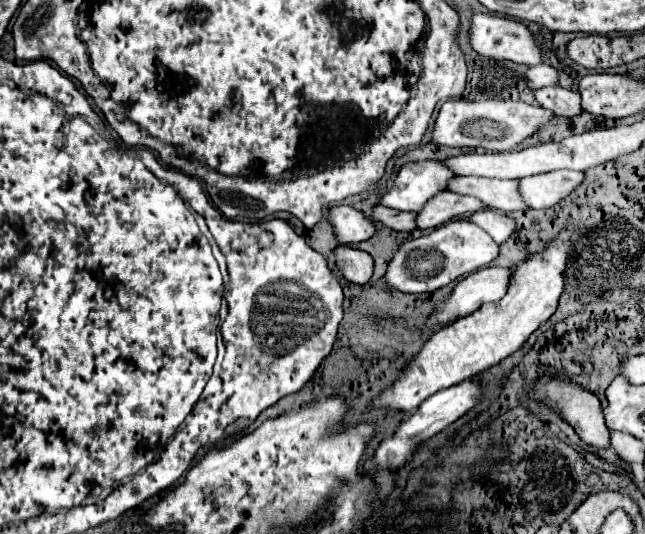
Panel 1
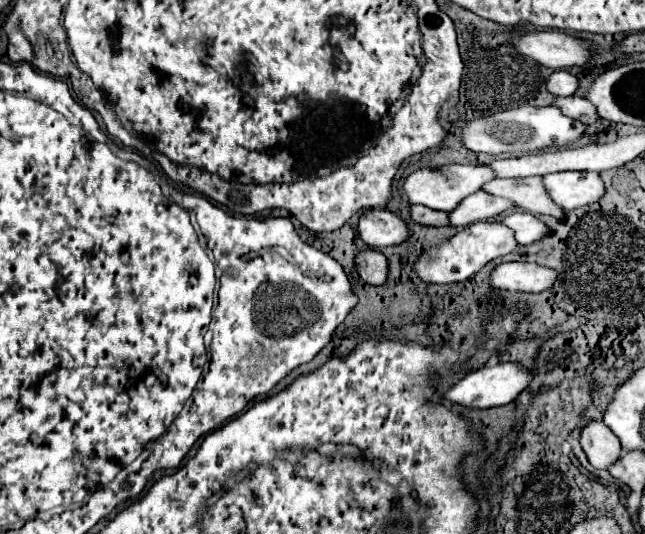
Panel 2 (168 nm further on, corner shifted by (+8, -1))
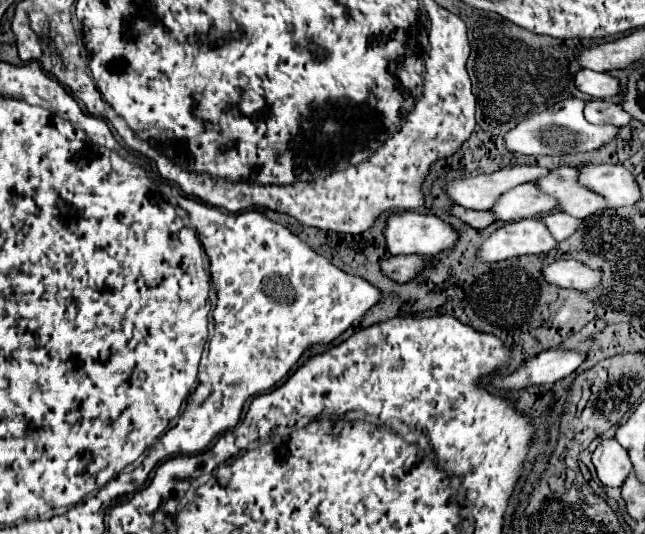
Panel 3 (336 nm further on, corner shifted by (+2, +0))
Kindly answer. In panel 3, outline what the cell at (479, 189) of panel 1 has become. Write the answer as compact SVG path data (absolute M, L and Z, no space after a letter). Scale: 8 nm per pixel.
M562 166L550 170L546 176L538 180L532 180L530 184L534 184L540 192L556 198L558 202L556 208L574 218L586 218L594 212L602 212L606 208L606 202L594 196L594 192L582 188L576 176L578 176L578 168Z

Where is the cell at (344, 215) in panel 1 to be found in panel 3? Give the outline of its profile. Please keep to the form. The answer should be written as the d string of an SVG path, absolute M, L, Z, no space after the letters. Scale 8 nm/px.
M396 212L386 218L384 238L390 254L430 256L452 248L458 234L432 214Z

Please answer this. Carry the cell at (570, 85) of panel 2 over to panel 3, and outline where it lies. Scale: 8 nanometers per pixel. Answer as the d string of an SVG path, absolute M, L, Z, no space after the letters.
M580 70L574 76L574 84L580 92L592 96L592 98L610 98L620 92L618 80L612 78L606 72L594 72L594 70Z

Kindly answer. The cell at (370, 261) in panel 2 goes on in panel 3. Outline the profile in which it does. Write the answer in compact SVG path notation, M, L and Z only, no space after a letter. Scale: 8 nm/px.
M400 254L400 256L390 256L390 258L382 260L380 270L388 278L392 278L394 282L402 284L402 282L412 280L418 274L418 270L424 268L424 262L426 262L424 256L420 258L420 256L404 256L404 254Z

